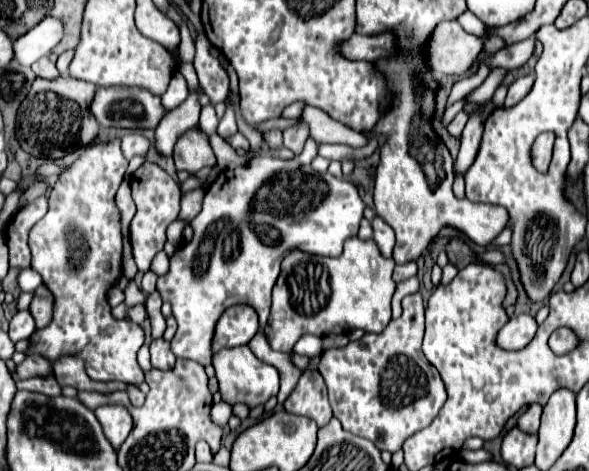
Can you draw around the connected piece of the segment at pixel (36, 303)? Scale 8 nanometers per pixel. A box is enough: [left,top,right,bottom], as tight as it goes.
[30,285,54,329]

